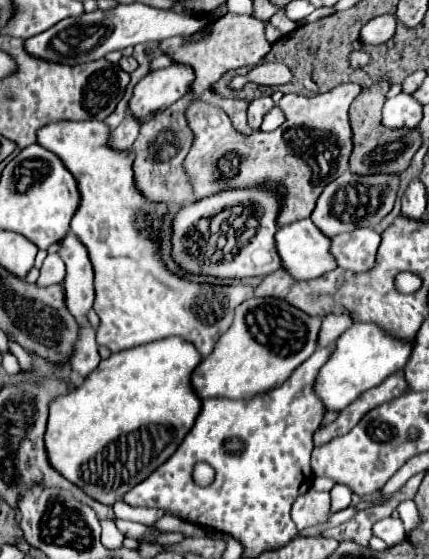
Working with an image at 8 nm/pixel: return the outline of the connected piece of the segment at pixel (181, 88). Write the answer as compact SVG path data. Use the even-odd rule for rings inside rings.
M177 63L167 69L147 73L133 87L133 97L129 99L129 113L135 119L145 121L159 111L165 111L171 103L187 93L187 85L191 85L191 79L191 67Z

